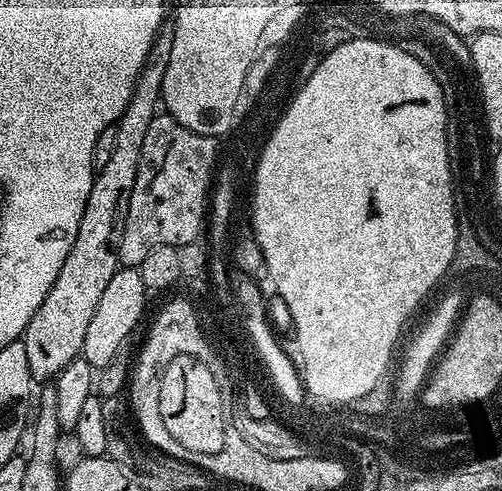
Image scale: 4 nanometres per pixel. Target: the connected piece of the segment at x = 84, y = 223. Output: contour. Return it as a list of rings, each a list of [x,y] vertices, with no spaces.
[[[163,26],[158,31],[158,37],[154,39],[150,54],[142,67],[142,73],[138,75],[138,81],[134,83],[132,98],[124,114],[118,119],[116,146],[112,149],[112,155],[108,157],[108,163],[97,169],[92,182],[92,194],[88,194],[88,206],[84,206],[84,218],[80,218],[80,230],[76,230],[76,242],[72,242],[72,246],[68,248],[68,258],[64,258],[64,266],[60,266],[60,274],[52,280],[52,290],[48,290],[48,294],[40,302],[40,310],[36,310],[36,314],[32,314],[32,322],[28,322],[24,339],[28,350],[30,374],[35,381],[53,381],[60,374],[60,370],[68,366],[68,362],[81,356],[84,334],[92,323],[92,313],[96,311],[96,305],[100,303],[100,297],[104,294],[112,274],[118,272],[120,267],[118,247],[120,238],[124,234],[124,222],[128,218],[128,202],[132,198],[132,186],[136,186],[136,170],[140,166],[140,146],[144,146],[144,134],[148,134],[148,126],[152,118],[160,112],[164,70],[168,70],[168,62],[172,58],[173,37],[173,27]]]

